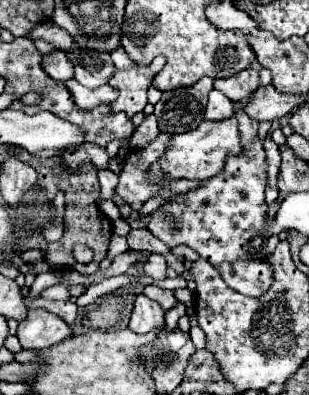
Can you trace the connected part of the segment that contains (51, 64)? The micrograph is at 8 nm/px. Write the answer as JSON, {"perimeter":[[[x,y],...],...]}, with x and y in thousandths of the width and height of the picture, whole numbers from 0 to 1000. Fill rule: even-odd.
{"perimeter":[[[172,129],[165,139],[139,139],[139,175],[178,205],[217,205],[217,200],[236,200],[236,190],[243,190],[236,159],[217,149],[217,139],[204,129]]]}

